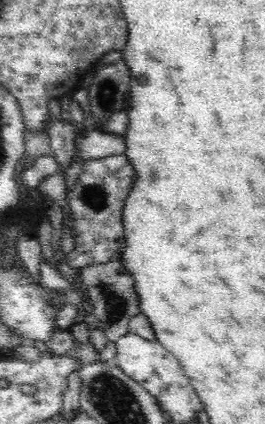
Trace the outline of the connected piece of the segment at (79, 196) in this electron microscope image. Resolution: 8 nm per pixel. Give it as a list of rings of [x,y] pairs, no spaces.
[[[125,154],[85,160],[83,172],[69,191],[75,247],[65,253],[64,266],[79,271],[88,265],[106,265],[118,255],[125,238],[122,223],[124,200],[134,180],[134,168]]]

